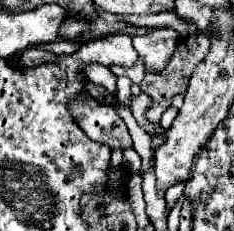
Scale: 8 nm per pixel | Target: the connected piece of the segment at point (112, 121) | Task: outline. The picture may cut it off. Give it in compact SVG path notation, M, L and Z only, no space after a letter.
M79 97L71 101L71 113L89 139L121 151L133 147L127 125L111 105L95 103L91 97Z

